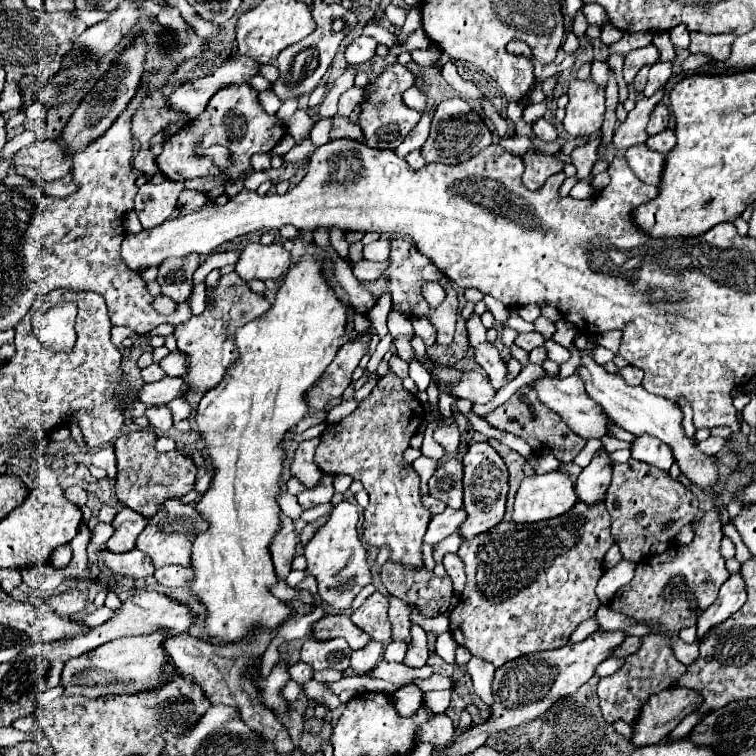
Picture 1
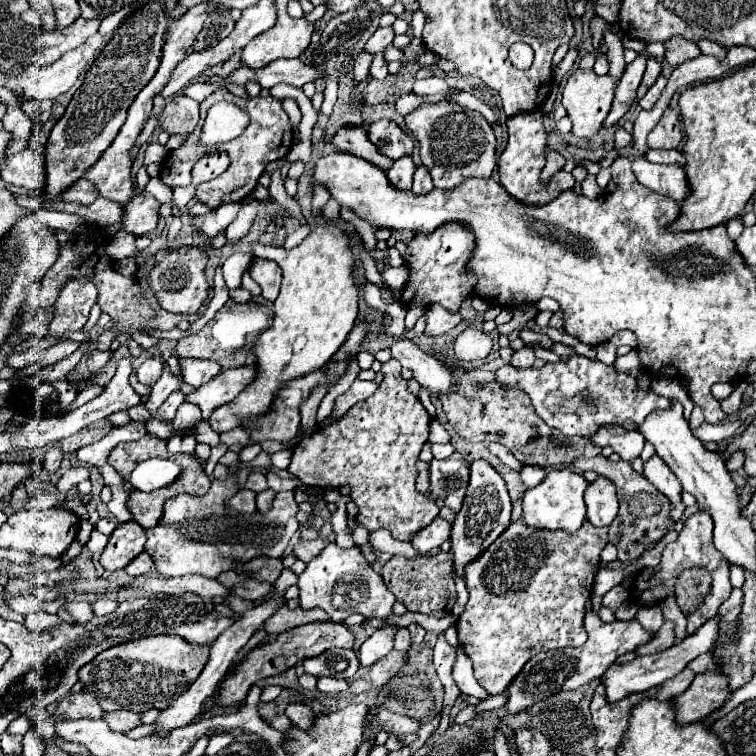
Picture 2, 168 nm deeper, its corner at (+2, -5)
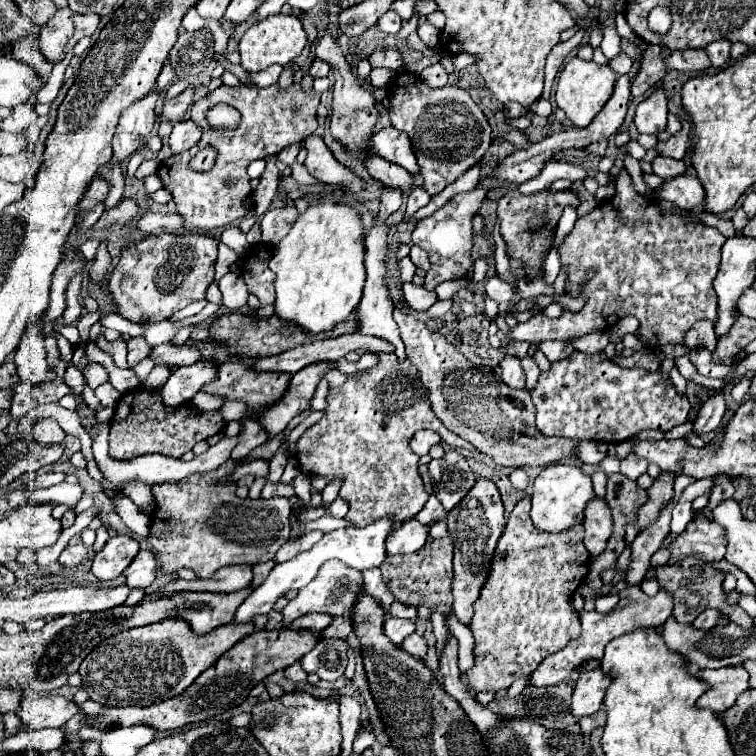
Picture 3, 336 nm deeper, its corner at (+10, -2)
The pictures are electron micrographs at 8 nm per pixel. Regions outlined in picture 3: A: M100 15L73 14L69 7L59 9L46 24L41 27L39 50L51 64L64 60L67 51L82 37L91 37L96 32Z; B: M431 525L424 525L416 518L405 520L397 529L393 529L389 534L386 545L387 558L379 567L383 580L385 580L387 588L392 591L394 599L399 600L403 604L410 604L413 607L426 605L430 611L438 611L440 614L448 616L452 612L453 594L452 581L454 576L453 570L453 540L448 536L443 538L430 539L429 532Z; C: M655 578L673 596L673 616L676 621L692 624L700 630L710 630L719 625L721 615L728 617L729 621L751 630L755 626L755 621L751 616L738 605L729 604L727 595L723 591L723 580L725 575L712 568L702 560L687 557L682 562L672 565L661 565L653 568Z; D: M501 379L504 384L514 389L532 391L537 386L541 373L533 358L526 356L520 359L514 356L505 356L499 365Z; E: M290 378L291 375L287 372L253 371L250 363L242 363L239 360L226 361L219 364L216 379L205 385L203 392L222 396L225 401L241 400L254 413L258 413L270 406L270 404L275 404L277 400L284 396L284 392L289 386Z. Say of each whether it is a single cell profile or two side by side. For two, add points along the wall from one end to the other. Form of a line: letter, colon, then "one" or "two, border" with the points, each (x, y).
A: two, border (74, 14), (72, 16), (74, 26), (72, 34), (64, 47), (66, 51)
B: two, border (430, 539), (418, 550), (387, 556)
C: two, border (721, 614), (715, 608), (706, 608), (691, 623)
D: two, border (520, 359), (519, 364), (524, 373), (525, 388)
E: one

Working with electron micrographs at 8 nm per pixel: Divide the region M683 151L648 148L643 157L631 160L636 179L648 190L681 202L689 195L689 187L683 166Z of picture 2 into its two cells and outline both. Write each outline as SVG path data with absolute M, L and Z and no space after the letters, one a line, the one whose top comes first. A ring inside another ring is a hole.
M648 148L645 150L644 158L656 164L685 165L683 151L679 150L657 150Z
M643 157L631 160L636 179L648 190L681 202L689 195L689 187L683 166L656 164Z

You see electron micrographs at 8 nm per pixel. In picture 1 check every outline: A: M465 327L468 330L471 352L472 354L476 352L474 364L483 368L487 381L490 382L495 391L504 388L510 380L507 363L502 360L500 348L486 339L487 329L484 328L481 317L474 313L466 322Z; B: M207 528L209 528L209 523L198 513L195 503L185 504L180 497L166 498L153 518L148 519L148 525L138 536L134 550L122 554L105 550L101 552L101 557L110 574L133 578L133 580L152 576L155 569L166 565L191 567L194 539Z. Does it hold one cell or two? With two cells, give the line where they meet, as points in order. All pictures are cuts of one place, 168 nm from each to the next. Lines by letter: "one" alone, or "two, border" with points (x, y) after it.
A: one
B: two, border (135, 548), (144, 552), (155, 568)

